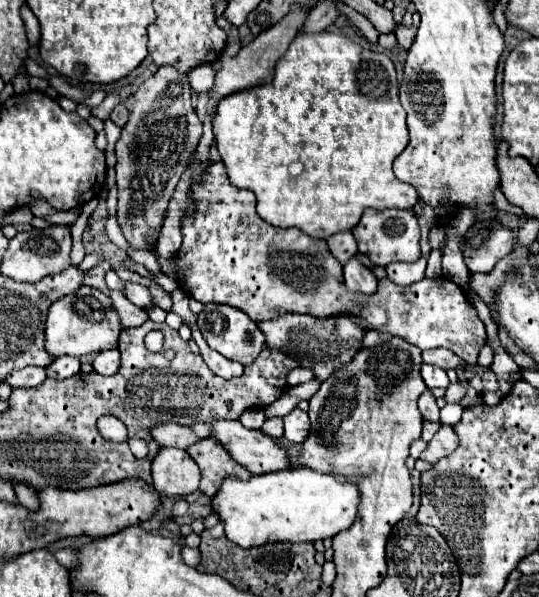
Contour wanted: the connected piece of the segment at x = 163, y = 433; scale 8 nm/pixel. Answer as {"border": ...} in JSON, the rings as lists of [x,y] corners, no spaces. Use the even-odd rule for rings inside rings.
{"border":[[[167,423],[167,425],[157,425],[151,433],[155,435],[155,441],[161,447],[179,447],[179,449],[189,447],[189,439],[191,439],[189,427]]]}

